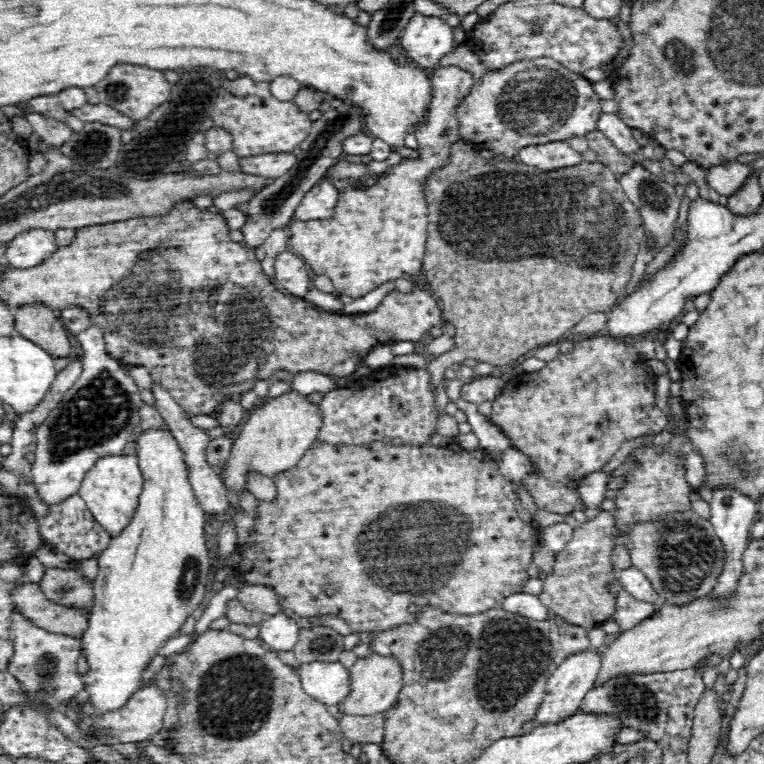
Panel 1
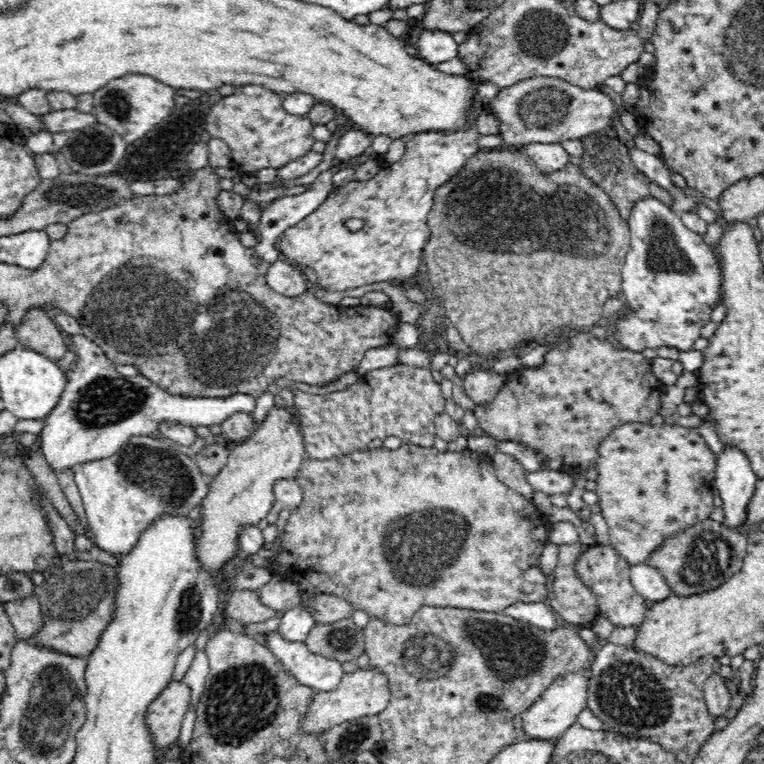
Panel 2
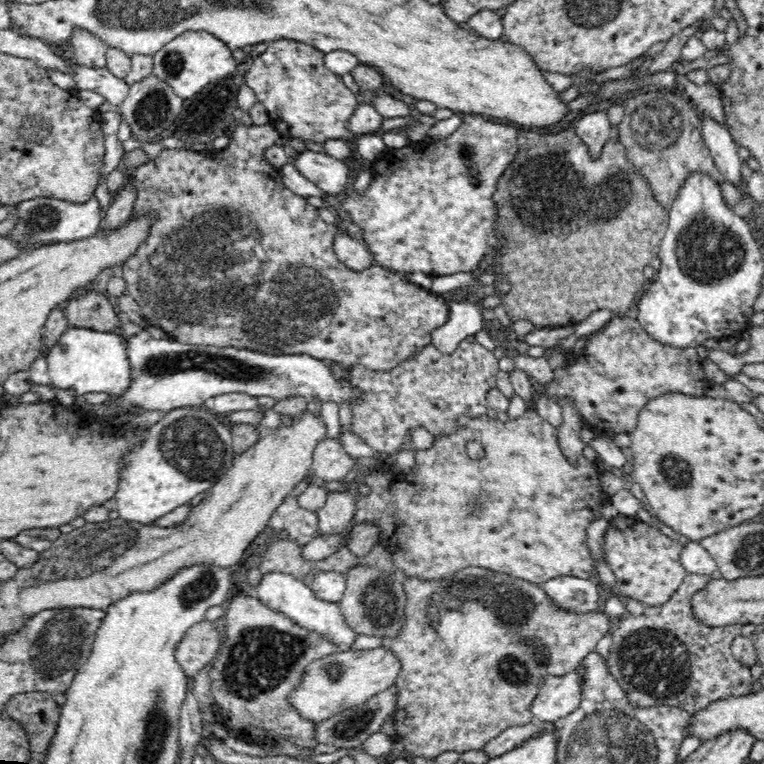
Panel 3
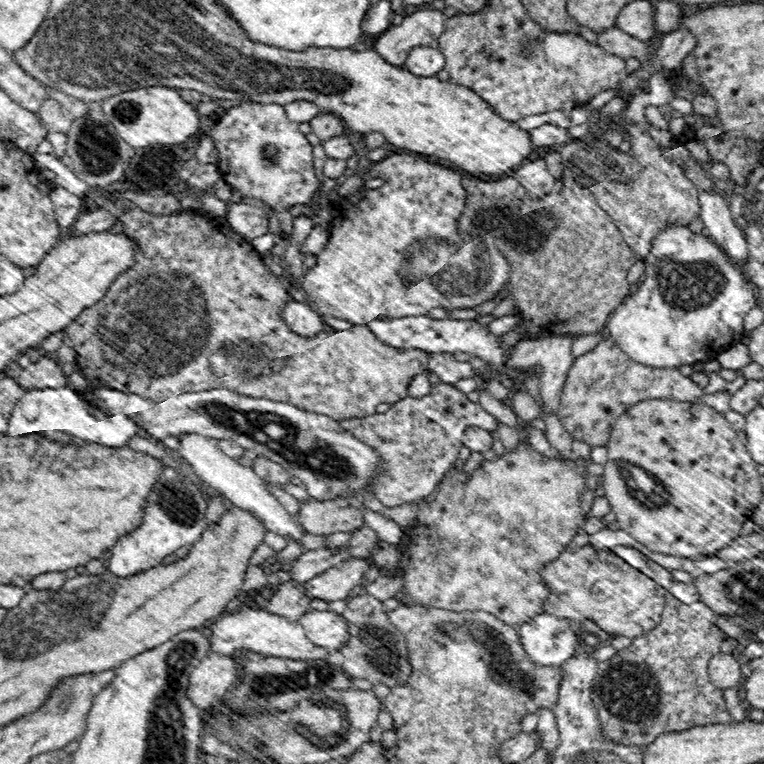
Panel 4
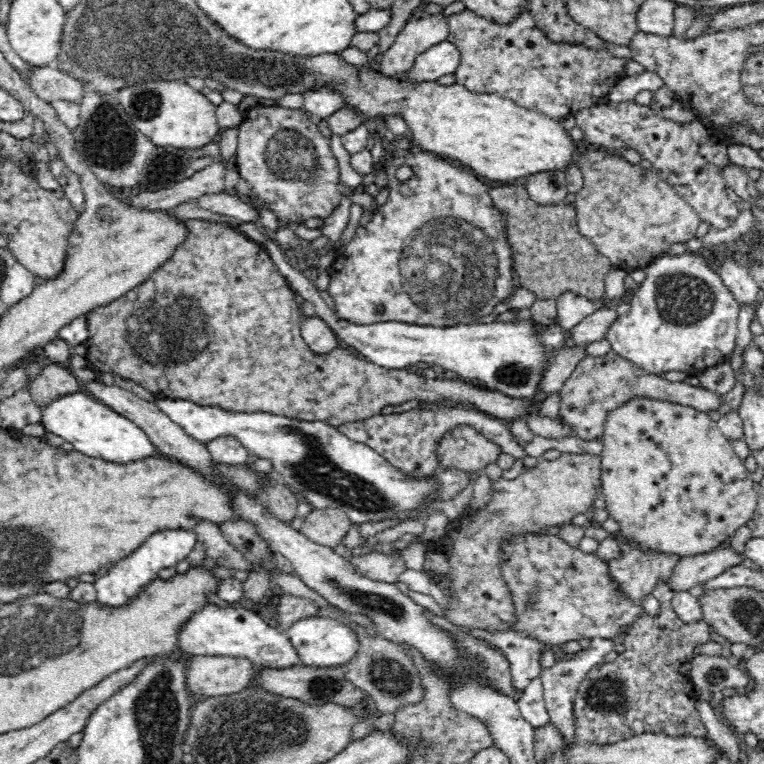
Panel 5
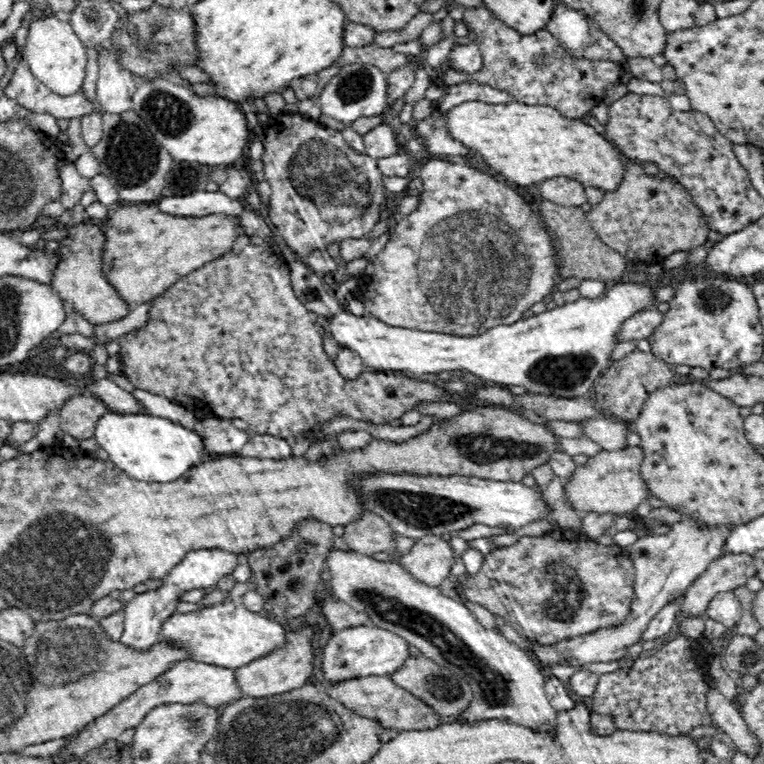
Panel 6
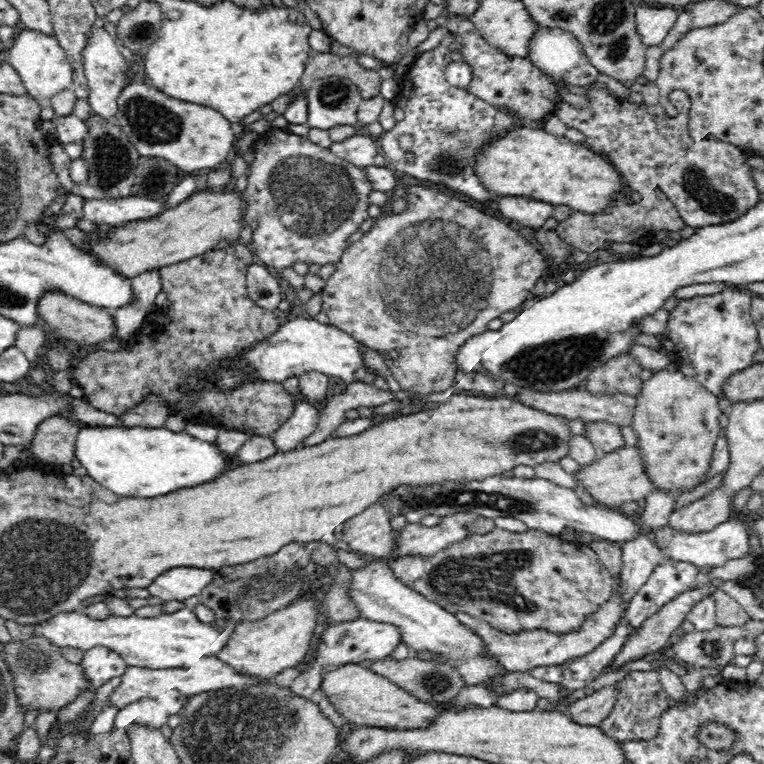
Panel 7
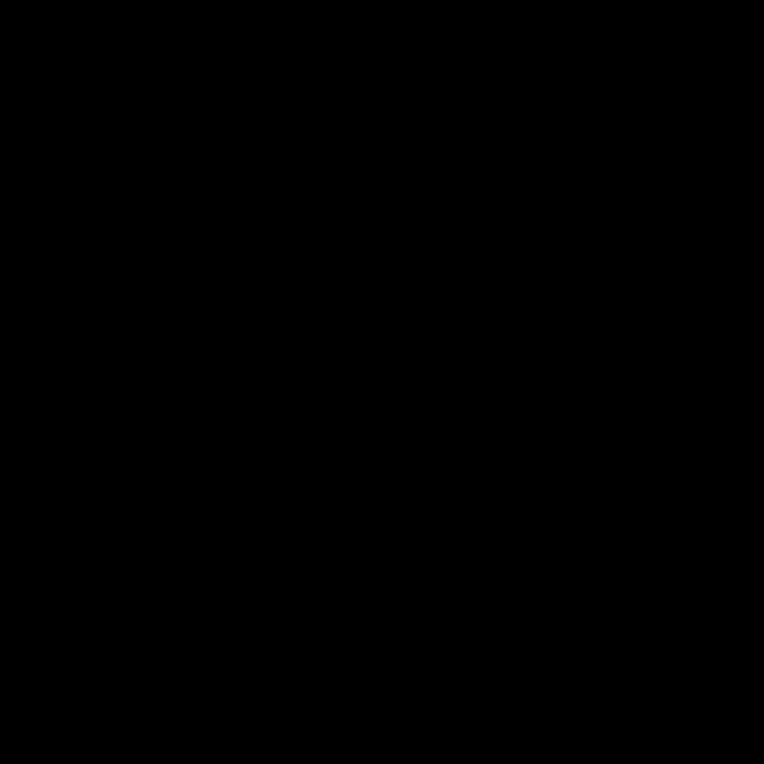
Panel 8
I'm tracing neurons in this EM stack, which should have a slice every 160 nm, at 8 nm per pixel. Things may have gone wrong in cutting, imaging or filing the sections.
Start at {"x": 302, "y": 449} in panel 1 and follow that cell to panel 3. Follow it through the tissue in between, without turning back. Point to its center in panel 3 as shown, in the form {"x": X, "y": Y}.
{"x": 90, "y": 568}

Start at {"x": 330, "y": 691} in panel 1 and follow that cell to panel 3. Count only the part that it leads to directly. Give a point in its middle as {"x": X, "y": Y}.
{"x": 280, "y": 592}

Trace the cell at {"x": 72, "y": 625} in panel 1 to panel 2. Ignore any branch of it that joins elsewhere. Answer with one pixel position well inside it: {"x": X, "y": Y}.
{"x": 25, "y": 617}

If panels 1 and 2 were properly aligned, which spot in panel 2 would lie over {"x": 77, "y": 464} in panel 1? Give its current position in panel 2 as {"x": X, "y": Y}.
{"x": 71, "y": 455}

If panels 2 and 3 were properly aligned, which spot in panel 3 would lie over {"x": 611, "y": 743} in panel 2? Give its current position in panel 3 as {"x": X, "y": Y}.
{"x": 635, "y": 709}

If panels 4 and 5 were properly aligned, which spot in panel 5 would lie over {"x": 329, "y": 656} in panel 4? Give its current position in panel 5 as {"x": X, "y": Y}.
{"x": 318, "y": 661}

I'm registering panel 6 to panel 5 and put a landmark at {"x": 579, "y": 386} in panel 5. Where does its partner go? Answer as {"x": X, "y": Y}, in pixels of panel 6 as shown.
{"x": 604, "y": 381}

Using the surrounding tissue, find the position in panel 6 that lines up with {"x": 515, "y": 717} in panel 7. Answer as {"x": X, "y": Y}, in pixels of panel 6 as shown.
{"x": 545, "y": 726}

